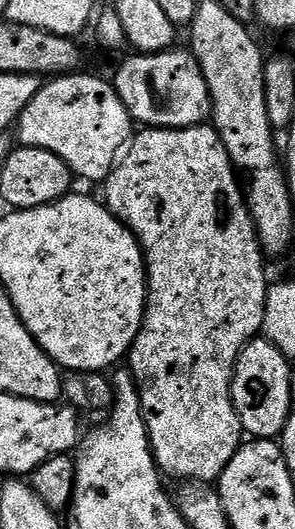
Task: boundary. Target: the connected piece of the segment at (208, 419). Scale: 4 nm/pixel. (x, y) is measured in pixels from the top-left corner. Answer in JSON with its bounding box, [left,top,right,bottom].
[103,123,270,483]

